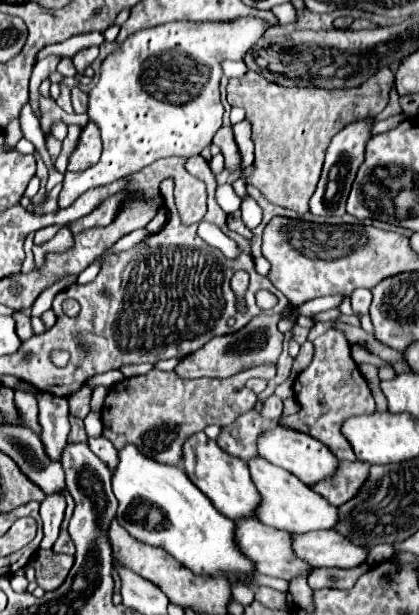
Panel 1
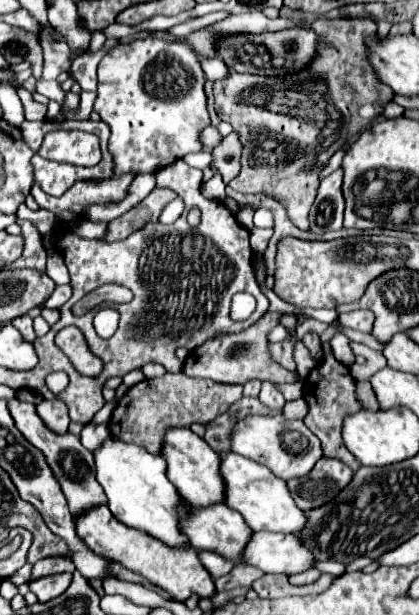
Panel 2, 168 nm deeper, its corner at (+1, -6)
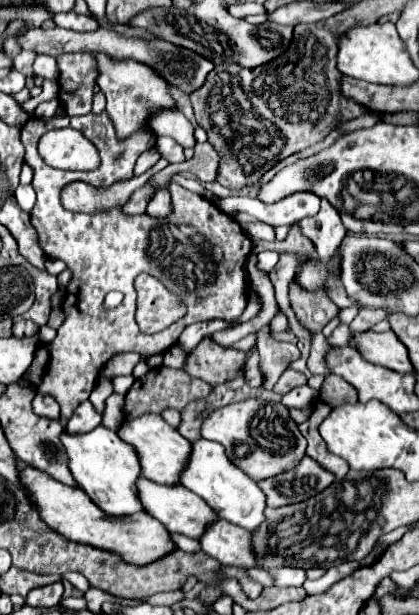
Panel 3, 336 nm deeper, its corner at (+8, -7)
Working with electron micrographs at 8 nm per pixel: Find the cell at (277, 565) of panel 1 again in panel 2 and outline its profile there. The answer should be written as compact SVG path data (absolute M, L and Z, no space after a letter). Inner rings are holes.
M215 504L209 508L193 508L189 514L185 514L183 520L185 522L181 522L179 526L189 536L191 546L195 550L211 550L223 556L225 560L235 562L237 566L241 564L241 550L245 550L245 542L249 542L249 534L253 534L249 526L245 526L245 520L241 518L241 514L237 514L235 510L229 510L229 506L225 504Z

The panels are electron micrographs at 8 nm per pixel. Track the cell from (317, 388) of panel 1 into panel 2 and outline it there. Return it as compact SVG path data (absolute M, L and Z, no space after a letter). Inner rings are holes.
M323 342L323 350L325 350L325 360L313 368L305 380L305 388L303 388L303 398L309 400L309 414L305 416L305 424L307 428L321 440L323 446L323 454L329 458L337 458L341 462L345 462L349 468L357 470L361 464L355 460L355 456L343 446L341 442L341 428L343 428L343 418L347 414L355 414L365 410L363 404L357 398L357 386L355 386L355 378L351 376L349 368L345 364L341 364L335 356L333 356L333 348L329 342Z

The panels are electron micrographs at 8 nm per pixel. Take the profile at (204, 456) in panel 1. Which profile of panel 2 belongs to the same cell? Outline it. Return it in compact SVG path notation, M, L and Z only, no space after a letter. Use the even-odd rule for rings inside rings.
M189 428L167 430L163 444L163 458L167 462L169 480L175 484L177 492L197 508L223 504L225 502L225 482L221 478L221 460L219 454L195 432Z

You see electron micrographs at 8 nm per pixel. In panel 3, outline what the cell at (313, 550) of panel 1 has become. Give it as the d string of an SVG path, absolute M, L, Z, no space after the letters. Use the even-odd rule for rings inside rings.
M216 519L210 523L200 539L200 547L204 553L218 559L222 565L236 567L256 567L256 557L250 547L250 531L242 527L234 527L234 523L226 523L224 519Z

